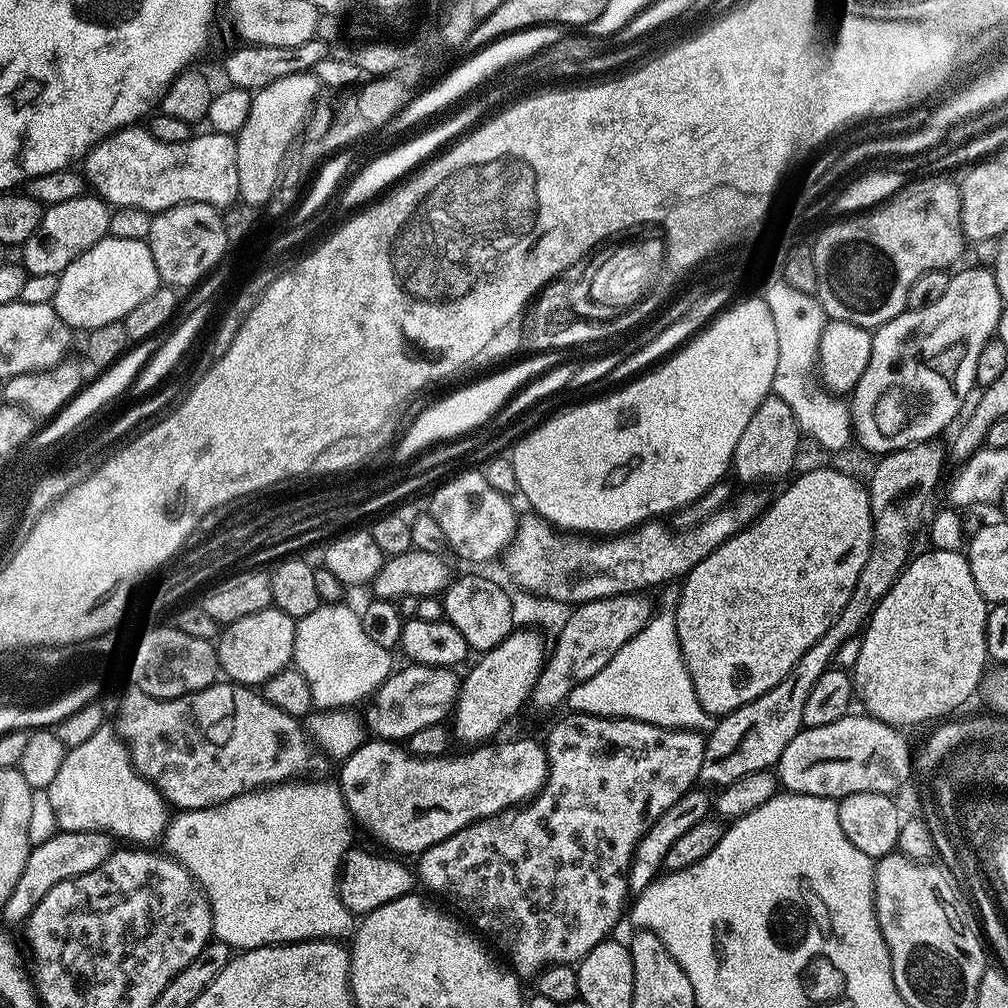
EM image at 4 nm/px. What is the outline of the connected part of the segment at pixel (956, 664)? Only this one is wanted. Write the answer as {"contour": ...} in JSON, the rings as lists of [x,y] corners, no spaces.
{"contour":[[[935,549],[913,555],[908,561],[901,576],[896,579],[894,586],[880,600],[880,604],[872,611],[872,617],[862,632],[862,650],[858,654],[858,662],[854,669],[854,692],[864,703],[863,711],[867,715],[873,716],[883,724],[893,726],[905,726],[904,724],[924,724],[927,720],[939,721],[941,718],[948,718],[955,708],[960,708],[971,696],[977,695],[980,682],[984,678],[986,669],[989,667],[988,647],[986,646],[986,618],[988,617],[989,603],[984,599],[984,595],[974,586],[974,574],[970,574],[967,555],[963,551]]]}

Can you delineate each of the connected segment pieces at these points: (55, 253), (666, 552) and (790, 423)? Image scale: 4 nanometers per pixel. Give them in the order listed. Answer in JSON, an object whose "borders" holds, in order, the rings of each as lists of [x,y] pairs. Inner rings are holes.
{"borders":[[[[85,194],[76,198],[70,198],[68,202],[59,202],[57,205],[45,207],[42,214],[42,222],[38,222],[38,230],[26,238],[22,245],[22,263],[24,269],[28,271],[29,276],[34,274],[54,274],[59,276],[90,246],[102,242],[108,235],[110,218],[112,217],[112,208],[108,201],[101,200],[95,194]]],[[[744,490],[744,492],[735,497],[727,506],[718,509],[712,516],[707,517],[700,524],[695,526],[685,527],[683,530],[685,532],[680,532],[675,536],[666,525],[660,524],[664,522],[645,522],[629,531],[622,532],[619,534],[609,535],[607,538],[593,538],[588,534],[573,534],[567,530],[561,530],[551,524],[548,521],[542,519],[540,516],[535,514],[527,514],[528,516],[521,515],[519,517],[516,526],[516,536],[509,542],[506,551],[503,553],[502,561],[504,560],[504,568],[508,571],[508,576],[517,585],[515,586],[521,592],[529,592],[536,596],[542,596],[546,599],[557,600],[560,603],[564,603],[569,606],[575,606],[578,604],[585,604],[591,600],[597,600],[598,598],[606,598],[607,596],[617,596],[618,594],[626,594],[627,592],[644,592],[645,590],[652,590],[655,584],[664,584],[667,580],[672,580],[677,576],[677,578],[683,578],[688,575],[694,566],[698,566],[698,562],[702,562],[702,558],[706,558],[711,552],[718,546],[722,546],[722,542],[726,542],[734,534],[738,534],[743,528],[748,527],[749,524],[753,523],[759,517],[760,513],[764,511],[766,507],[766,499],[760,492],[750,492],[754,490]]],[[[774,394],[768,395],[764,401],[758,406],[758,410],[754,410],[754,418],[750,418],[750,422],[746,422],[746,430],[742,430],[742,438],[738,438],[738,446],[732,455],[731,471],[736,472],[735,479],[737,481],[745,480],[745,485],[750,484],[754,480],[770,480],[774,476],[784,476],[796,464],[796,451],[800,448],[800,440],[802,441],[802,433],[800,431],[800,423],[794,418],[794,414],[790,410],[790,406],[786,406],[786,402],[782,402]]]]}

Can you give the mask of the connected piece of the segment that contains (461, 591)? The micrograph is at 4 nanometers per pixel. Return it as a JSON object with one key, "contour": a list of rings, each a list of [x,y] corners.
{"contour":[[[469,574],[453,579],[444,589],[444,619],[456,627],[458,634],[466,638],[469,649],[473,653],[489,652],[498,642],[502,642],[514,630],[512,622],[512,597],[509,590],[503,588],[495,579],[487,580]]]}

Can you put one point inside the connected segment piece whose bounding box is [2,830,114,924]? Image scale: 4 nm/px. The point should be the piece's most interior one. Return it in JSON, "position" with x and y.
{"position":[65,855]}

